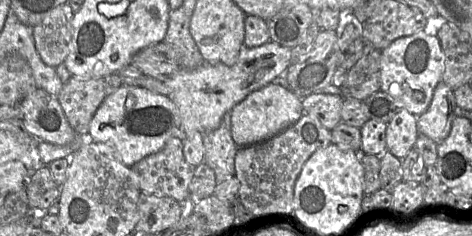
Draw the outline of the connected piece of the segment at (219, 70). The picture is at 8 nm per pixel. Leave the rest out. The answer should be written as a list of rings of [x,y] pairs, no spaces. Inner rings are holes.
[[[269,41],[261,46],[242,46],[233,66],[204,63],[191,70],[180,70],[170,77],[170,97],[175,103],[181,129],[190,132],[209,132],[221,124],[224,114],[245,99],[251,92],[282,79],[292,63],[292,48]]]

